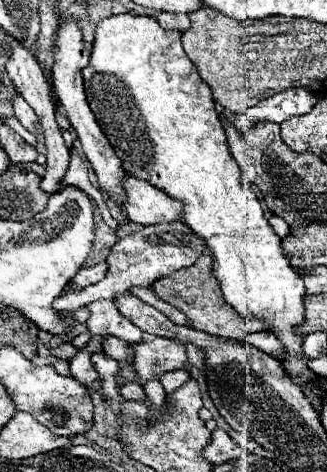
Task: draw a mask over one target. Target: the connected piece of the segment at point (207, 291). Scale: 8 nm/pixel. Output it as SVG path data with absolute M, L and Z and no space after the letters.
M203 253L203 257L197 259L195 265L179 269L175 273L171 273L169 277L161 277L153 283L153 291L157 293L157 297L161 297L163 301L171 303L173 307L181 309L193 323L195 329L217 335L217 337L227 337L227 339L243 339L245 333L255 333L255 331L267 331L267 323L261 319L251 319L245 321L243 317L239 317L237 311L233 311L233 307L223 301L223 293L221 293L221 285L217 281L217 277L213 275L213 255L211 253Z

